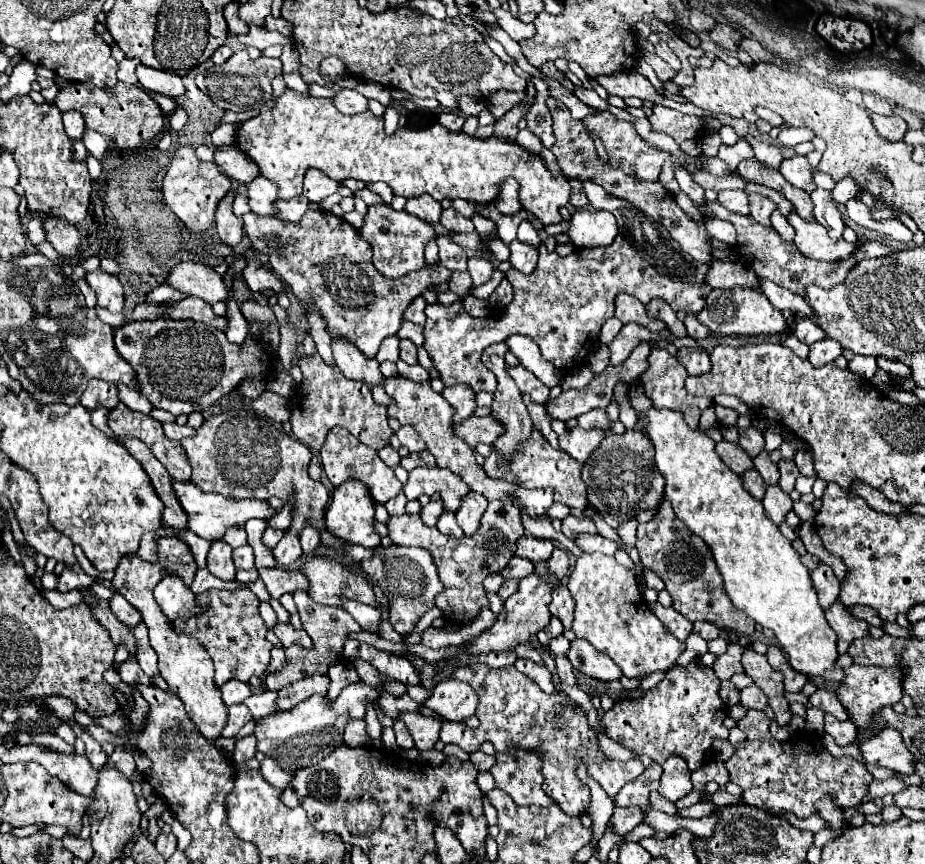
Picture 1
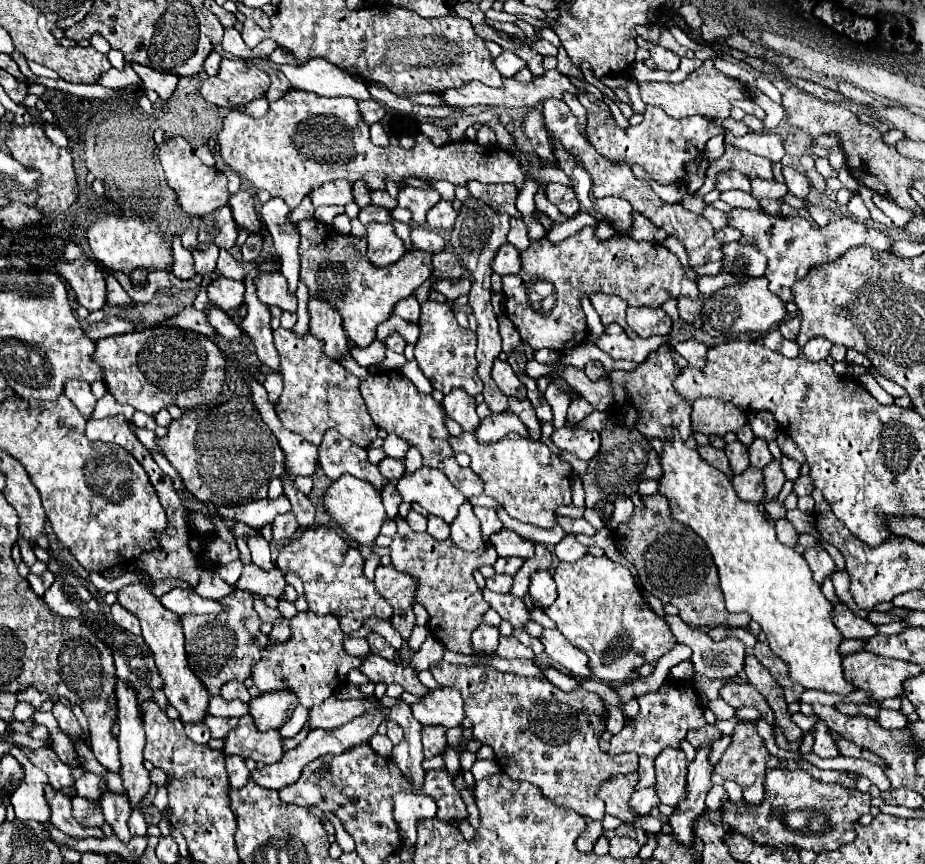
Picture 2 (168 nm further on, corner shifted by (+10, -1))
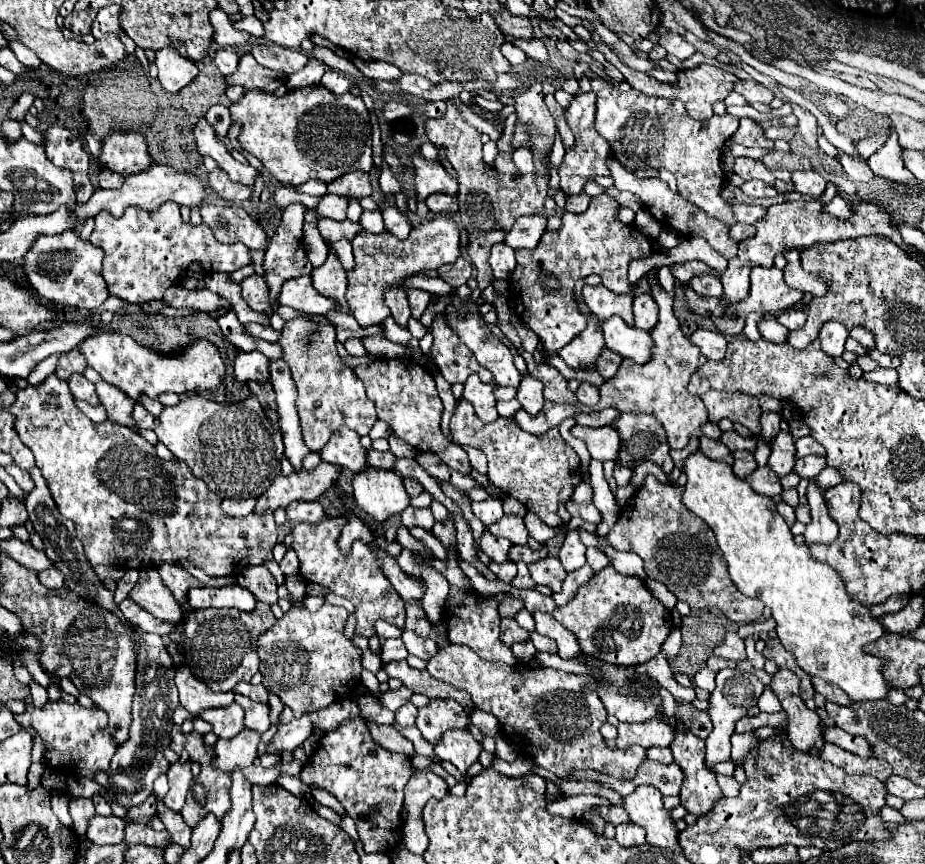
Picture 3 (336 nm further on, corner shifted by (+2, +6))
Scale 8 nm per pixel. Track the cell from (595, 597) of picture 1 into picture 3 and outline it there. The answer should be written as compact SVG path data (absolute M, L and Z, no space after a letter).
M611 565L595 573L567 605L555 607L553 617L577 637L585 655L613 665L647 663L673 629L671 613L651 595L643 579L619 575Z

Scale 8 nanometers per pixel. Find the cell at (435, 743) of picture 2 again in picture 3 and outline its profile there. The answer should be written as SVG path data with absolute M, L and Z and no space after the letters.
M469 729L447 731L443 739L435 745L435 753L443 761L451 761L461 773L465 773L475 761L479 761L481 751L483 751L481 743L473 739Z

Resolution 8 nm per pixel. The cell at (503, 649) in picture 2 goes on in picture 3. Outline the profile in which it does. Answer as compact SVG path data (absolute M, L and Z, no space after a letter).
M501 619L499 639L501 639L505 645L521 643L521 641L527 641L527 639L529 639L529 631L525 631L523 627L519 627L515 619Z

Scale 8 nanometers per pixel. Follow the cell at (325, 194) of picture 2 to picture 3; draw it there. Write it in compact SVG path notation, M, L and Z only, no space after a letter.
M353 171L353 173L345 173L343 177L337 177L335 181L331 181L327 189L329 193L341 195L341 197L355 195L357 199L361 199L361 197L371 195L371 179L369 179L369 173Z

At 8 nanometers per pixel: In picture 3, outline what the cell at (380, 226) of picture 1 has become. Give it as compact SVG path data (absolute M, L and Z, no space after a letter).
M397 207L385 209L385 211L383 211L383 221L385 221L385 229L387 229L391 235L399 237L399 239L405 239L405 237L409 235L409 231L411 231L409 219L407 219Z

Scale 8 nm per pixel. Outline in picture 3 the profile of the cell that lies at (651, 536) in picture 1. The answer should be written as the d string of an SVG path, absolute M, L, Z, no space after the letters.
M647 475L645 483L635 491L629 505L621 509L621 515L615 527L605 537L613 549L633 551L643 559L645 573L667 589L681 601L687 601L691 609L717 607L731 621L737 623L755 623L761 619L763 603L759 599L749 599L739 593L733 585L727 563L721 555L721 549L715 541L713 531L693 515L681 501L683 487L659 483L657 477Z

